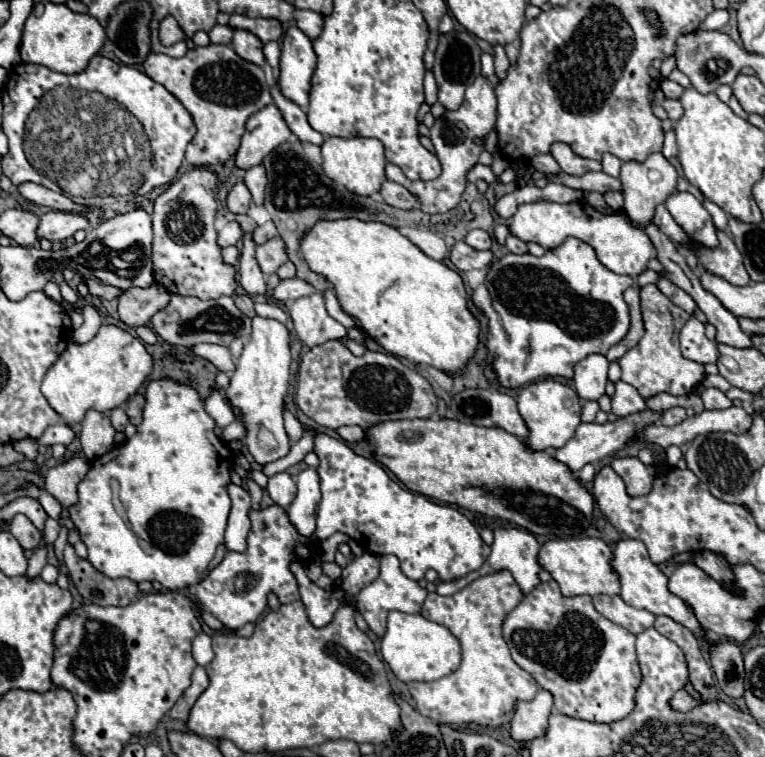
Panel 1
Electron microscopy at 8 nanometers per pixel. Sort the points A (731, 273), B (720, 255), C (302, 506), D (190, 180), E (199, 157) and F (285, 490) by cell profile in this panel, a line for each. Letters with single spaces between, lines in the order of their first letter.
A B
C
D
E
F

